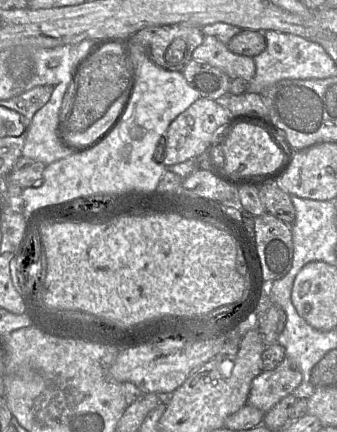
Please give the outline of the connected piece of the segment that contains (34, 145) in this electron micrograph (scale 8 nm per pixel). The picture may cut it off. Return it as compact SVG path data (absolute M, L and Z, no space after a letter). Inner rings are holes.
M69 85L54 86L48 102L34 114L27 130L22 156L48 165L72 155L71 150L61 146L56 137L61 106Z

